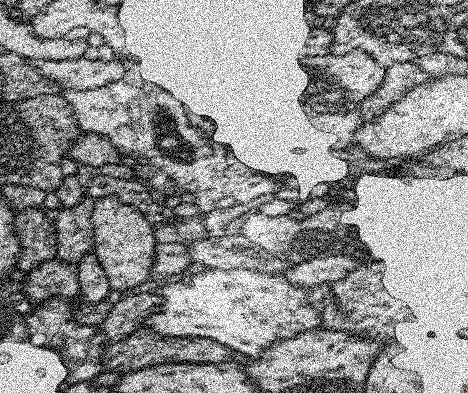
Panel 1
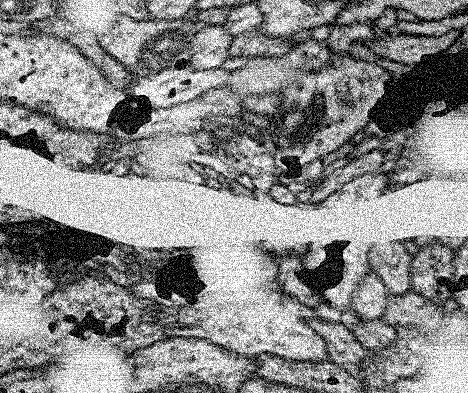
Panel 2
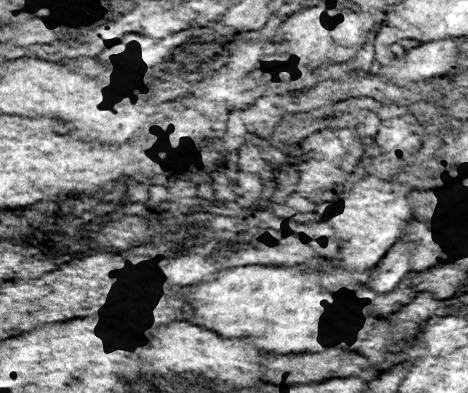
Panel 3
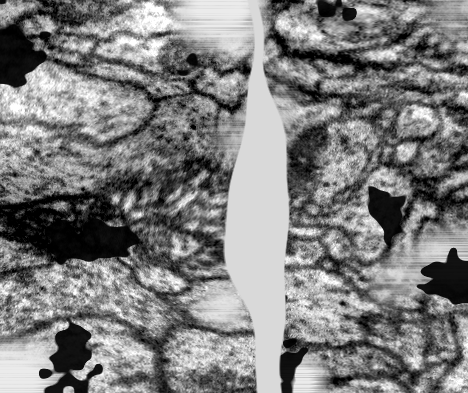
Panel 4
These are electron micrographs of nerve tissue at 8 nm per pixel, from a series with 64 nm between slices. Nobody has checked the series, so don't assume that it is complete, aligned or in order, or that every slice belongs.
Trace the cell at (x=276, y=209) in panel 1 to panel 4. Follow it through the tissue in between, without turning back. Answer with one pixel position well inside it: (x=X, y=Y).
(x=129, y=202)

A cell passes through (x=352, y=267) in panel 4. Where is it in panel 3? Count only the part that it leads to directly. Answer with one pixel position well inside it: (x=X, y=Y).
(x=336, y=279)

